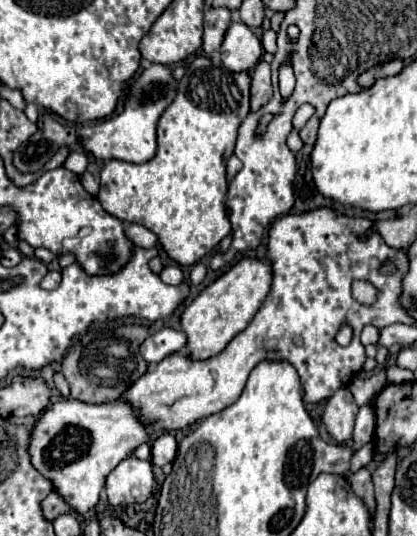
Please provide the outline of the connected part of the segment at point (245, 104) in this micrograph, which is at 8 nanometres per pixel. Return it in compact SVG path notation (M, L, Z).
M199 54L187 68L185 76L177 82L177 96L165 108L157 124L157 154L143 164L111 160L101 170L99 202L105 212L123 220L141 224L157 234L159 244L171 260L181 266L193 266L209 252L217 250L221 240L229 236L231 224L225 214L223 184L227 184L227 160L233 156L237 128L249 114L249 72L229 72L223 66L213 66L211 58Z

